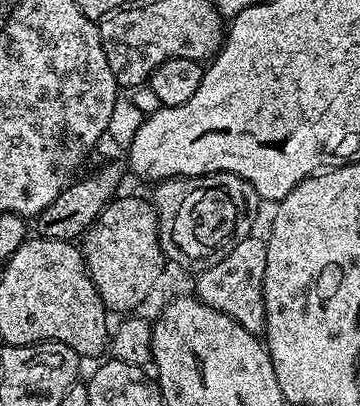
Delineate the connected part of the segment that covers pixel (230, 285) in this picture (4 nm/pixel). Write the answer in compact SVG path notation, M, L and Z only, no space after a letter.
M258 235L245 237L220 263L201 270L197 274L196 296L208 307L236 319L244 331L261 334L266 327L264 311L264 269L266 267L266 242Z

